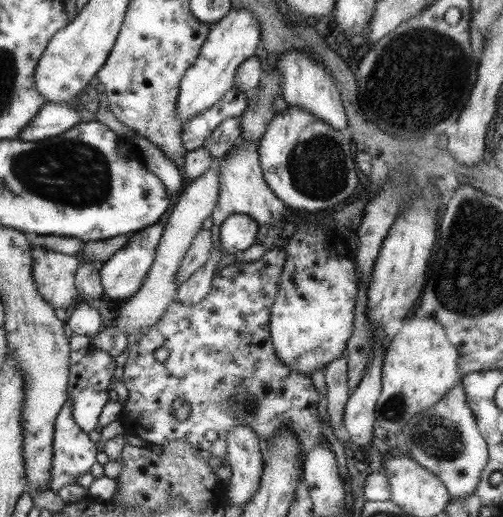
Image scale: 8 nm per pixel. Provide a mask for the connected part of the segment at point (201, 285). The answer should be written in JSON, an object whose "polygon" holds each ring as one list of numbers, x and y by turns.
{"polygon":[[212,247,210,255,208,255,208,261,204,262,200,269,186,278,184,283,177,286,176,301,182,303,183,306,193,306,201,298,204,298,204,295,207,295,210,290,212,277,215,274,214,268,216,268,219,260,220,251,216,247]]}

